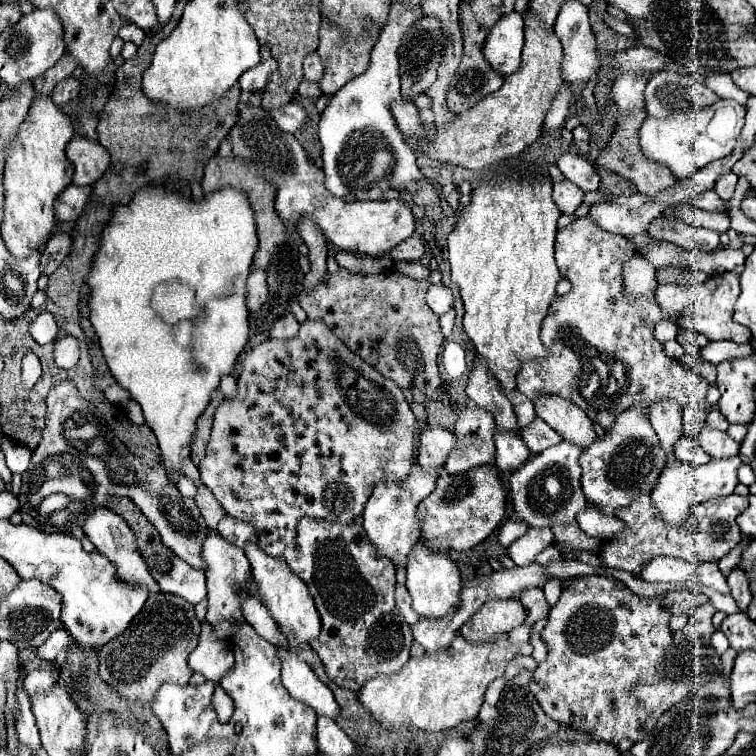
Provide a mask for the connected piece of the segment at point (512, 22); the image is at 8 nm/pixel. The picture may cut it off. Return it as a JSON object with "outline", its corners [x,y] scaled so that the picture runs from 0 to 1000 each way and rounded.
{"outline":[[[677,15],[651,36],[640,60],[640,73],[653,94],[659,94],[661,99],[675,99],[688,91],[690,62],[693,62],[693,28],[688,17]]]}

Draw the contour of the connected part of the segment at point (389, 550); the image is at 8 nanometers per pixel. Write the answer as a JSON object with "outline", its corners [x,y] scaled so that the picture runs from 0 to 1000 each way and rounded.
{"outline":[[[548,612],[542,628],[532,639],[519,636],[503,636],[495,644],[495,652],[489,655],[481,681],[479,681],[479,700],[487,710],[487,716],[500,726],[503,737],[511,737],[521,745],[521,750],[537,750],[542,726],[553,718],[556,708],[550,708],[550,671],[553,665],[571,652],[571,644],[577,642],[577,634],[582,628],[577,623],[556,623],[556,615]]]}

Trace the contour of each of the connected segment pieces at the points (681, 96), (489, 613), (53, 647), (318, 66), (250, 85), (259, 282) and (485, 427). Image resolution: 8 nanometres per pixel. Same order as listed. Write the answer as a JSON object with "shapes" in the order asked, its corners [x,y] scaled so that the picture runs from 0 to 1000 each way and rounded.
{"shapes":[[[[868,94],[852,120],[854,147],[862,155],[884,155],[892,147],[918,147],[947,136],[950,126],[931,112],[929,102],[892,94]]],[[[661,792],[640,798],[640,803],[608,829],[608,837],[616,848],[651,848],[656,840],[669,840],[693,821],[696,808],[688,795]]],[[[74,832],[63,845],[61,851],[53,856],[53,866],[63,874],[71,874],[74,866],[85,858],[90,858],[95,853],[95,843],[90,840],[87,832]]],[[[418,67],[407,70],[402,75],[402,104],[421,110],[426,104],[426,99],[429,99],[429,86],[426,86],[421,70]]],[[[357,75],[347,83],[341,83],[339,89],[328,91],[323,99],[317,99],[315,112],[320,120],[347,120],[357,104],[357,99],[365,94],[365,81]]],[[[331,358],[328,372],[325,372],[325,406],[328,411],[341,411],[347,401],[354,393],[354,377],[352,377],[352,361],[349,358]]],[[[616,538],[603,557],[603,591],[593,602],[590,623],[611,626],[638,615],[653,615],[653,554],[638,538]]]]}

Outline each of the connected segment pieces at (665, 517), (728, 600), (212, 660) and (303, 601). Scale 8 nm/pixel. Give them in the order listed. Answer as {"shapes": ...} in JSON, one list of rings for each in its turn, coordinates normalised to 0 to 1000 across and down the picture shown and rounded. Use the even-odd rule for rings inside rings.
{"shapes":[[[[974,604],[974,607],[958,607],[958,610],[944,610],[944,607],[942,607],[942,610],[939,610],[937,615],[931,615],[931,618],[913,618],[913,615],[899,612],[899,610],[894,610],[889,618],[881,618],[881,620],[876,623],[876,628],[870,631],[868,644],[865,644],[862,652],[860,652],[860,657],[862,657],[865,668],[868,668],[868,673],[870,673],[873,681],[876,681],[876,689],[878,689],[881,694],[897,697],[923,665],[968,655],[974,639],[976,639],[974,620],[976,620],[979,615],[981,615],[981,610],[979,610],[979,604]]],[[[923,770],[919,771],[919,776],[922,778],[922,784],[930,784],[938,791],[939,798],[948,808],[955,808],[962,813],[979,808],[974,795],[971,795],[967,787],[954,786]]],[[[267,821],[265,848],[249,872],[254,888],[267,890],[272,898],[291,901],[310,882],[310,861],[307,849],[286,845],[280,840],[280,827]]],[[[328,724],[325,737],[333,747],[333,763],[341,774],[344,792],[352,800],[352,806],[357,808],[360,819],[365,821],[370,837],[373,840],[386,837],[386,843],[399,851],[418,845],[423,840],[426,824],[423,824],[423,813],[415,803],[415,792],[407,787],[407,779],[402,776],[402,769],[394,761],[386,761],[386,755],[384,755],[384,750],[378,750],[376,739],[357,737],[344,724]]]]}

